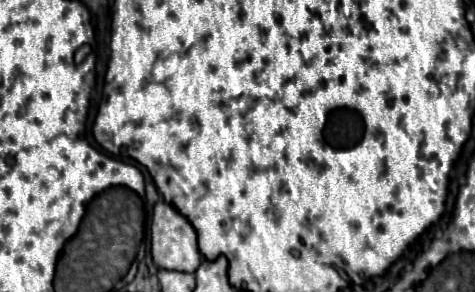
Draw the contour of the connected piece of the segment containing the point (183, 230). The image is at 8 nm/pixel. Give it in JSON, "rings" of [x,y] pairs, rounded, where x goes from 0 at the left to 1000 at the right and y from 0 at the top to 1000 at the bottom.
{"rings":[[[333,688],[324,709],[324,750],[320,750],[320,887],[337,921],[354,928],[387,928],[408,935],[413,914],[425,901],[425,873],[417,887],[417,832],[413,832],[413,791],[396,764],[387,736],[379,736],[362,702]]]}

